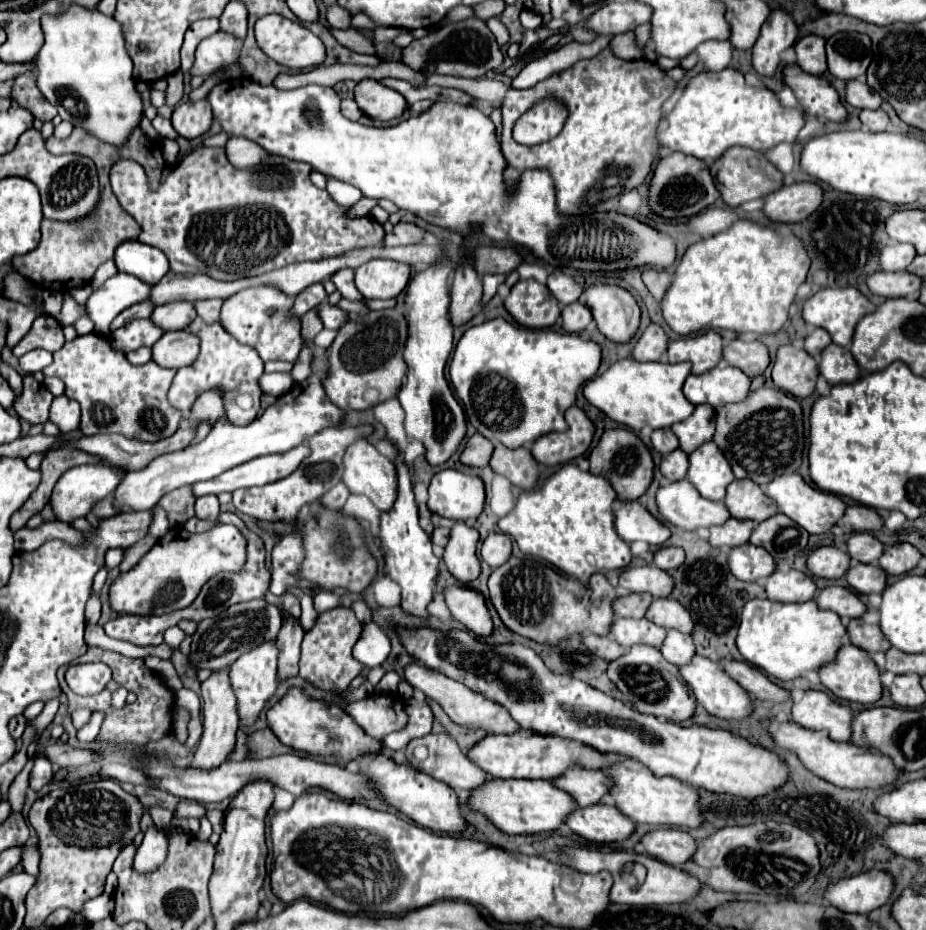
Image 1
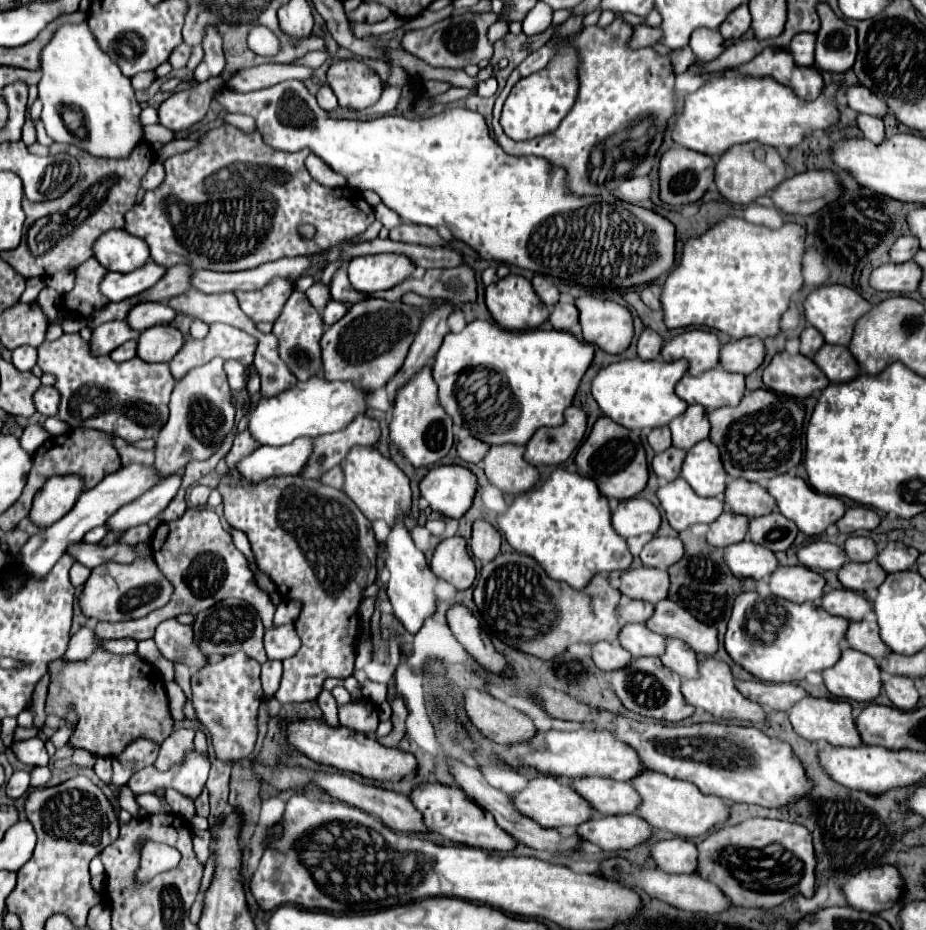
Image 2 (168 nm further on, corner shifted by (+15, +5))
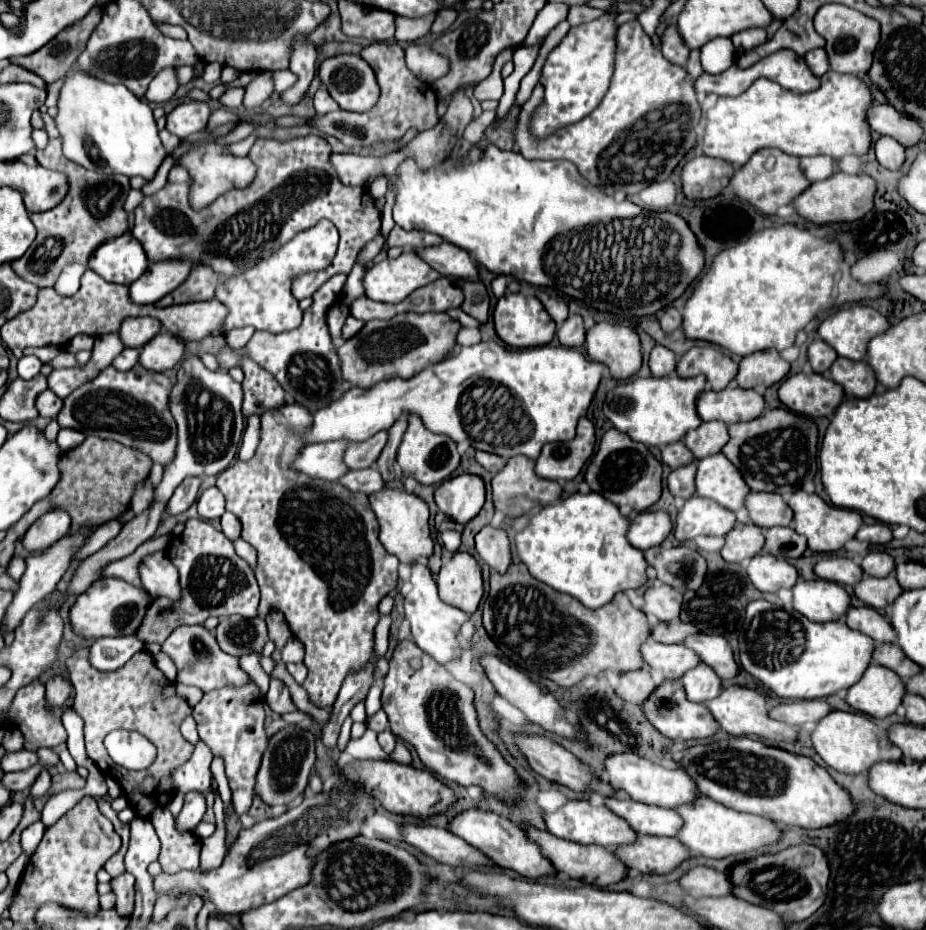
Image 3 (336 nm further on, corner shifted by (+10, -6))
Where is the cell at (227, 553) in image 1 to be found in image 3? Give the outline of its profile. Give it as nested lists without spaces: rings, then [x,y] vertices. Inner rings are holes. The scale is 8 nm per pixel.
[[[100,578],[70,606],[68,622],[72,630],[86,640],[96,640],[104,636],[128,636],[140,628],[148,606],[150,596],[146,592],[134,588],[120,578]]]

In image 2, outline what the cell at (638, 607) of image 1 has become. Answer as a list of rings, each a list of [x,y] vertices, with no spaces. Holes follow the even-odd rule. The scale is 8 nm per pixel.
[[[629,599],[617,607],[617,615],[625,623],[645,623],[653,613],[653,605],[641,599]]]

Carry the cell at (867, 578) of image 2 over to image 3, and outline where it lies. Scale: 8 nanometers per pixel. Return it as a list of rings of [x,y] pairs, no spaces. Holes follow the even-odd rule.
[[[890,574],[890,576],[886,576],[886,578],[864,576],[864,578],[856,584],[854,592],[856,592],[856,596],[858,596],[864,604],[868,604],[868,606],[872,606],[872,608],[876,608],[876,610],[884,610],[884,608],[888,608],[888,606],[900,596],[902,588],[900,588],[898,580],[894,580],[894,574]]]

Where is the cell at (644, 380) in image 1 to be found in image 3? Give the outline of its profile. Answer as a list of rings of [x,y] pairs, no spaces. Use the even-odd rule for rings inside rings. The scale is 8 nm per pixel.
[[[670,374],[666,378],[632,378],[620,382],[612,392],[608,392],[604,402],[606,418],[620,430],[626,432],[632,440],[646,446],[664,448],[670,442],[678,442],[686,436],[688,430],[702,424],[696,412],[696,400],[706,388],[706,378],[680,378]]]

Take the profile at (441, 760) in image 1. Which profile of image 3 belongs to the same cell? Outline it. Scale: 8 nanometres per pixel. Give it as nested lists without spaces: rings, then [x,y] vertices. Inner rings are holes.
[[[522,826],[522,830],[528,834],[530,840],[534,840],[542,848],[544,856],[552,860],[552,864],[558,868],[558,872],[562,872],[570,878],[576,878],[576,880],[582,880],[586,884],[594,884],[600,888],[608,888],[608,886],[612,886],[612,884],[616,884],[628,876],[628,866],[622,864],[622,860],[618,860],[618,856],[608,848],[582,846],[576,842],[566,842],[562,838],[552,836],[550,832],[540,832],[540,830],[530,828],[530,826]]]

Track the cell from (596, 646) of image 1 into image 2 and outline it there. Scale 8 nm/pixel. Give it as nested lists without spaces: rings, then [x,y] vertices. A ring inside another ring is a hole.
[[[607,641],[593,643],[591,645],[591,657],[593,657],[595,665],[599,669],[603,669],[605,673],[619,669],[619,667],[625,667],[631,659],[631,655],[617,641],[613,641],[613,643],[607,643]]]

